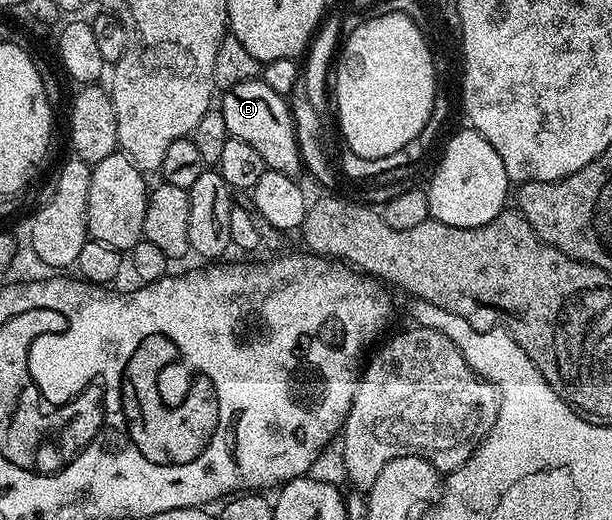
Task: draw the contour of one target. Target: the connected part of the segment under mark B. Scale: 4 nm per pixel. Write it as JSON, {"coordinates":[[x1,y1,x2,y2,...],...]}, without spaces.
{"coordinates":[[262,79,241,82,222,93,221,111,225,118,228,137,249,142,272,172,298,177,301,172,298,136,295,133,291,105,284,97,273,94]]}

